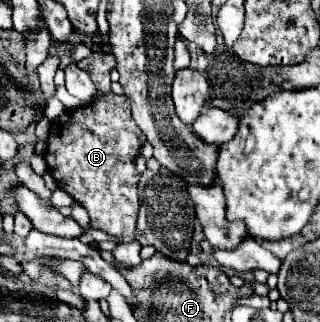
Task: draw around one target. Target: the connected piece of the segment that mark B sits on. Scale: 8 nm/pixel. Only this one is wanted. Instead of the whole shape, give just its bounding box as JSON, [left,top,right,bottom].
[46,53,146,243]

